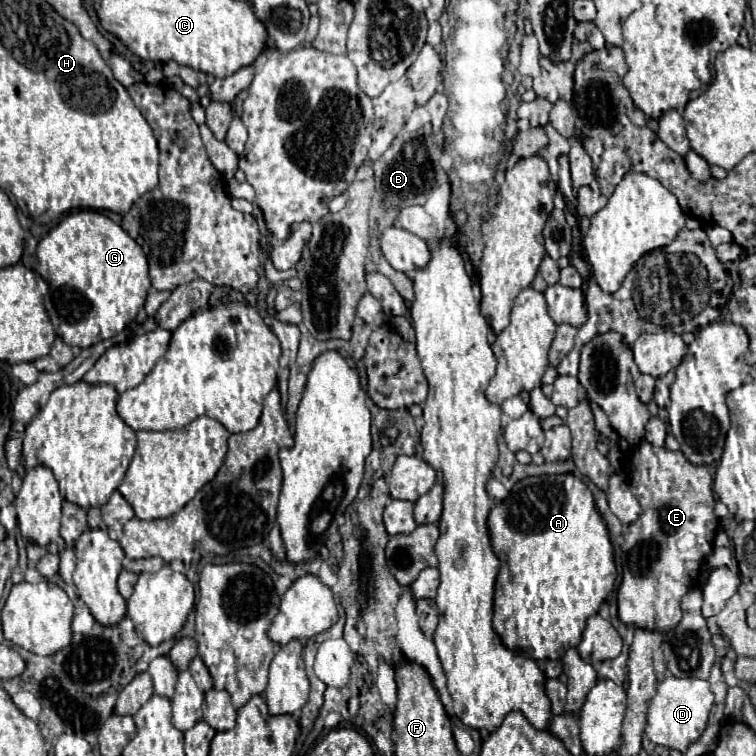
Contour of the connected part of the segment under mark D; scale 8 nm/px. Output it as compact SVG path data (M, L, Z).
M667 677L659 683L657 695L649 703L645 735L651 739L651 743L665 745L667 749L677 749L685 753L687 747L695 743L705 731L711 707L713 707L713 693L707 681Z

